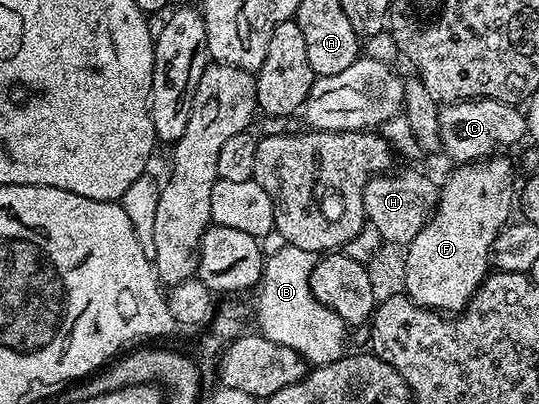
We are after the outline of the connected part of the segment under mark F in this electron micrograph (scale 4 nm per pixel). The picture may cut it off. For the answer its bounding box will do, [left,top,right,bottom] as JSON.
[404,157,515,313]

